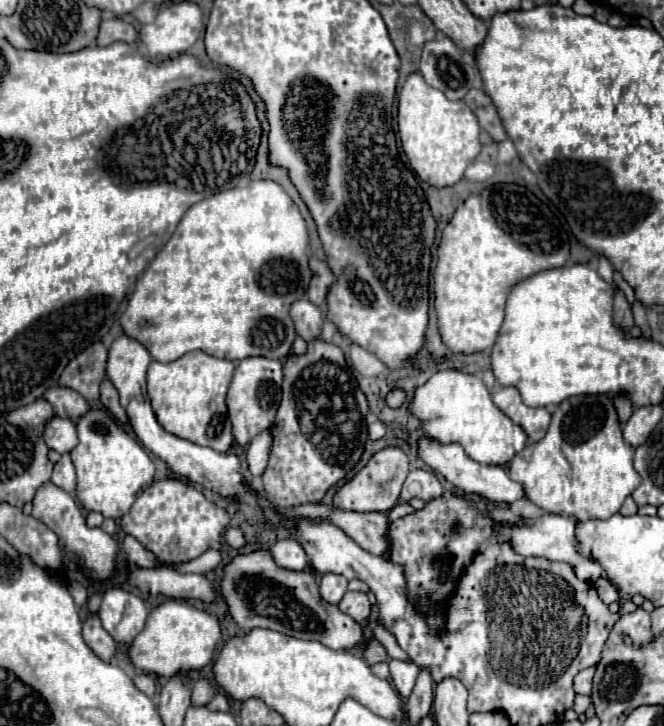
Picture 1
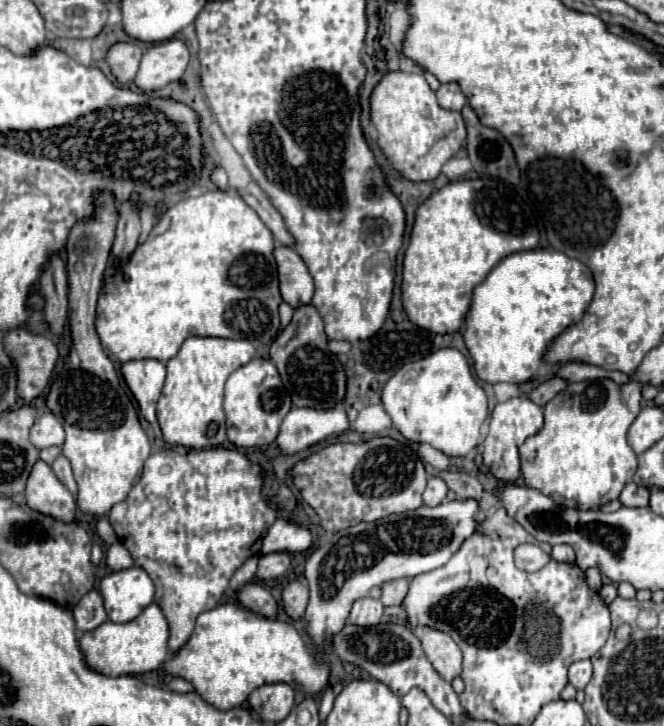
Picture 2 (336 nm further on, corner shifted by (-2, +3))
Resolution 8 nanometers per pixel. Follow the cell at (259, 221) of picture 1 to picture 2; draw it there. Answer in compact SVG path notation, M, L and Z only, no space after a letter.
M213 190L179 200L159 216L147 240L137 244L121 272L105 276L95 318L103 352L121 364L143 358L167 362L189 336L245 338L271 344L281 328L277 312L281 294L273 248L271 232L237 192Z

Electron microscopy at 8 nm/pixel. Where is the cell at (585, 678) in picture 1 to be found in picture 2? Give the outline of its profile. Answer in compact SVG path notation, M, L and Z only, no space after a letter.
M577 660L569 666L569 684L583 690L591 680L591 660Z

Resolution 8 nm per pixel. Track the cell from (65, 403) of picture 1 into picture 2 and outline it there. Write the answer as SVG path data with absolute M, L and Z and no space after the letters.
M25 328L9 330L3 348L17 372L17 394L29 402L49 384L57 362L57 346L47 336L33 336Z

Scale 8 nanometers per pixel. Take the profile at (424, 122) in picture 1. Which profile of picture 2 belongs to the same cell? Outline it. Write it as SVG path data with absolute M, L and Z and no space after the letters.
M385 74L373 88L369 106L371 122L379 134L377 144L381 152L403 178L413 182L437 178L441 166L459 152L467 138L461 114L437 104L435 92L429 88L423 74Z

